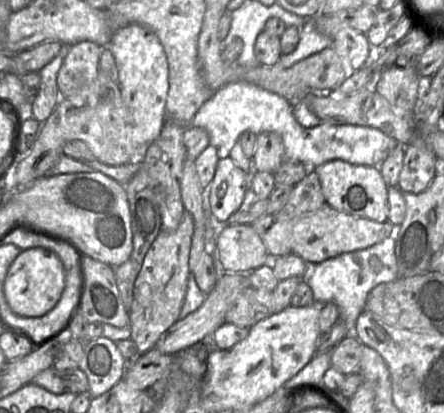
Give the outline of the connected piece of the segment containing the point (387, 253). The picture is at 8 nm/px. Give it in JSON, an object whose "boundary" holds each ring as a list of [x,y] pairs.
{"boundary":[[[395,236],[368,248],[342,253],[313,265],[307,274],[306,282],[313,291],[314,302],[334,303],[339,309],[339,318],[347,328],[347,336],[357,338],[355,323],[366,310],[369,292],[381,283],[399,278],[395,257]]]}

